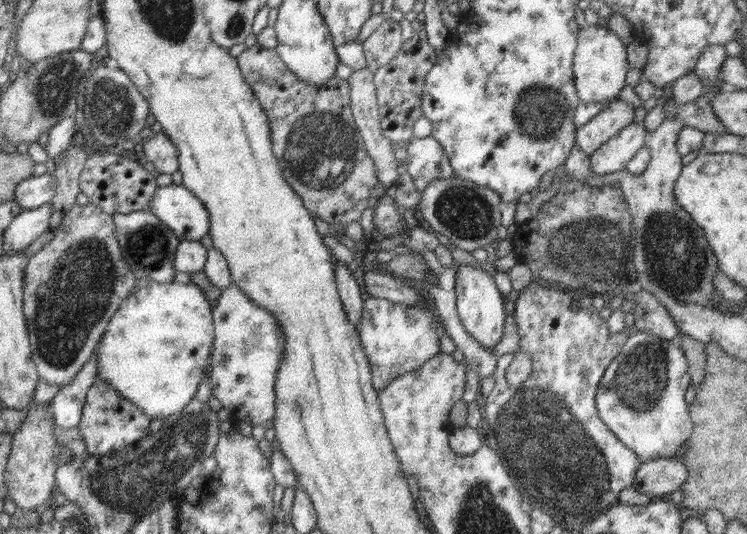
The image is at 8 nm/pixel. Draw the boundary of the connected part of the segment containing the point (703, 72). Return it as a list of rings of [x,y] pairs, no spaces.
[[[719,44],[708,45],[699,54],[693,73],[702,84],[706,84],[706,93],[702,96],[705,96],[710,104],[711,100],[723,91],[720,69],[727,56],[725,47]]]

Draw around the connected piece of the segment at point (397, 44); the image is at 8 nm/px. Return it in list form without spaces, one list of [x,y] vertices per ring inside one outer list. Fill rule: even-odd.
[[[386,20],[361,44],[365,54],[367,68],[373,75],[375,70],[390,62],[404,44],[402,28],[399,22]]]

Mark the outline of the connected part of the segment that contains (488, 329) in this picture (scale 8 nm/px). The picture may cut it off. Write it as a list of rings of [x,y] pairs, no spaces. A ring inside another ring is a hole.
[[[460,265],[455,274],[456,310],[462,326],[468,334],[477,340],[484,348],[491,348],[500,342],[506,313],[504,313],[503,295],[498,291],[494,277],[485,267],[474,268],[469,265]]]

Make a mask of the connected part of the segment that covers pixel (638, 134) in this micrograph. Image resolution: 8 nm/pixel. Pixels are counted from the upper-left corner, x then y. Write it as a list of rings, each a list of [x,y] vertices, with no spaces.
[[[631,122],[589,156],[591,170],[600,176],[624,170],[637,150],[645,145],[647,136],[644,125]]]

